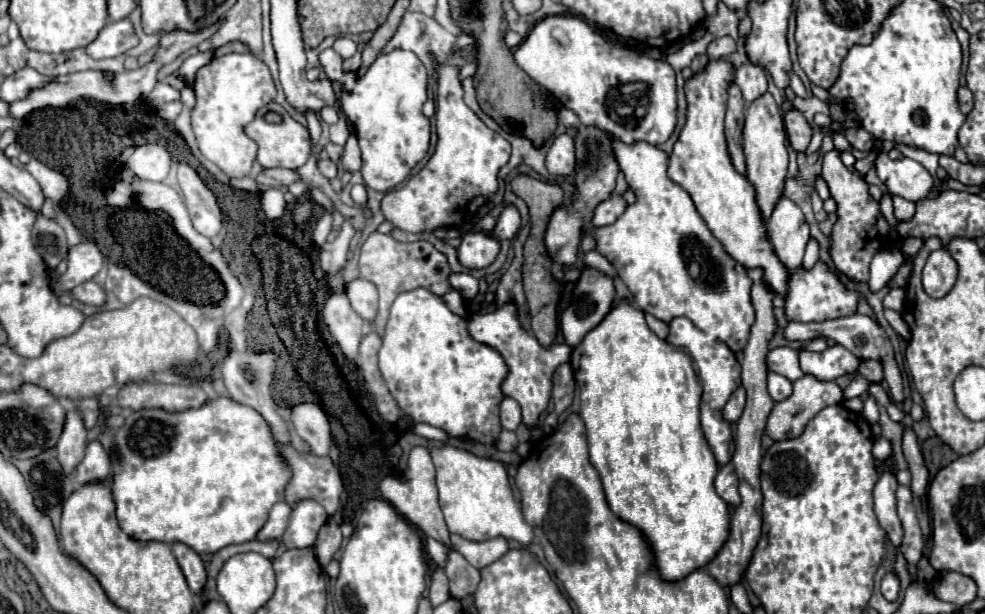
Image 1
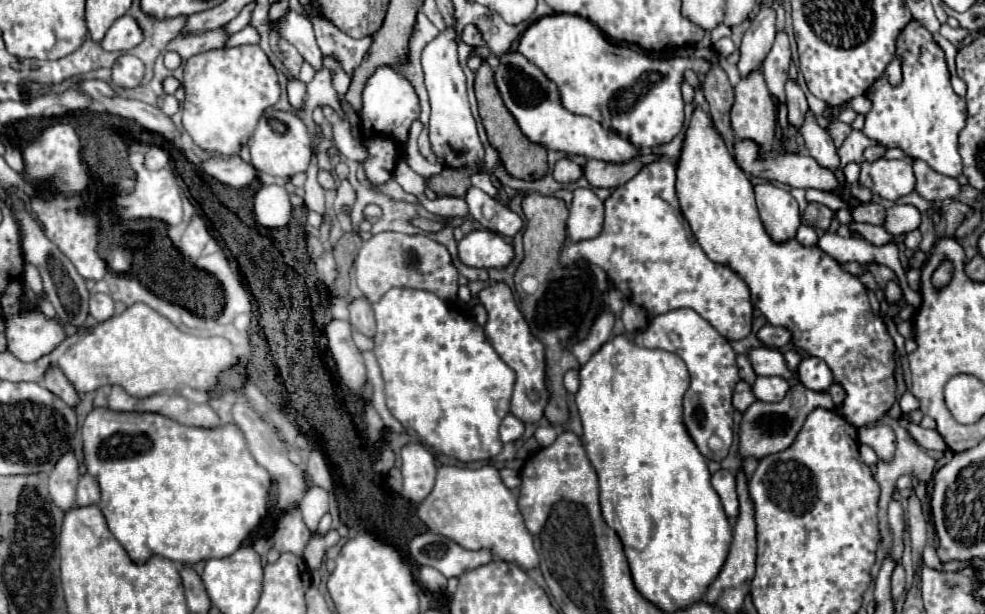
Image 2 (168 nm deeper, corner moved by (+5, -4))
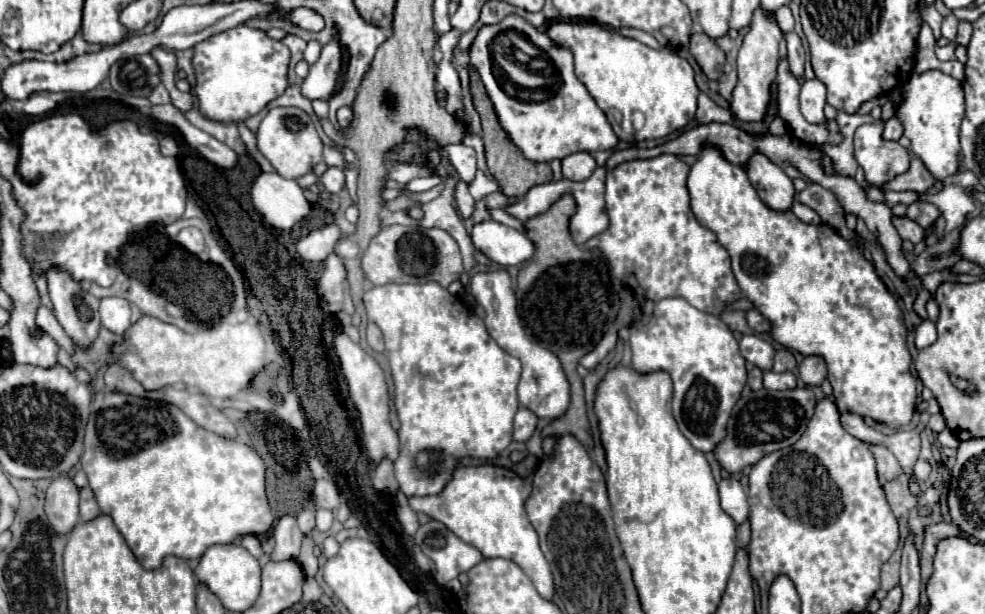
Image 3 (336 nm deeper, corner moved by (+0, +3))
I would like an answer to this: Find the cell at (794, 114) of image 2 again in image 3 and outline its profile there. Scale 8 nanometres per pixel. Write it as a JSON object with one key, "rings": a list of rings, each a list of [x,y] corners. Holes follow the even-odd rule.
{"rings":[[[786,33],[786,43],[788,43],[788,63],[790,63],[790,71],[796,77],[804,75],[804,49],[802,49],[802,41],[796,33]]]}

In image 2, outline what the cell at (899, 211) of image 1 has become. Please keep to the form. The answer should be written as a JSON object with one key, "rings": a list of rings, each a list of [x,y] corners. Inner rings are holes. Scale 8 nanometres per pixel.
{"rings":[[[893,204],[891,208],[887,208],[885,212],[885,222],[883,228],[893,234],[907,234],[911,230],[915,230],[919,226],[919,210],[915,206],[907,206],[907,204]]]}

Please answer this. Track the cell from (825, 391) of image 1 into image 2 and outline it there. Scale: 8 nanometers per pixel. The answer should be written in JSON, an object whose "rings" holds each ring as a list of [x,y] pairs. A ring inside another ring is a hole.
{"rings":[[[803,384],[791,386],[791,390],[787,392],[787,396],[781,402],[755,400],[747,408],[747,412],[743,412],[743,420],[741,420],[741,428],[739,428],[739,454],[741,456],[763,458],[767,454],[775,454],[775,452],[781,452],[781,450],[789,448],[793,444],[795,436],[799,434],[803,422],[807,420],[807,416],[815,408],[831,410],[833,408],[831,396],[827,392],[807,390]]]}

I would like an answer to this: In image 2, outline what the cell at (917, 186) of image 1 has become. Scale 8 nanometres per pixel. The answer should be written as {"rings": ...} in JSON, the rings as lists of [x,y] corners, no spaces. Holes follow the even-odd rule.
{"rings":[[[877,160],[863,162],[859,182],[871,188],[881,198],[895,202],[901,196],[907,196],[915,190],[915,174],[909,162],[905,160]]]}

